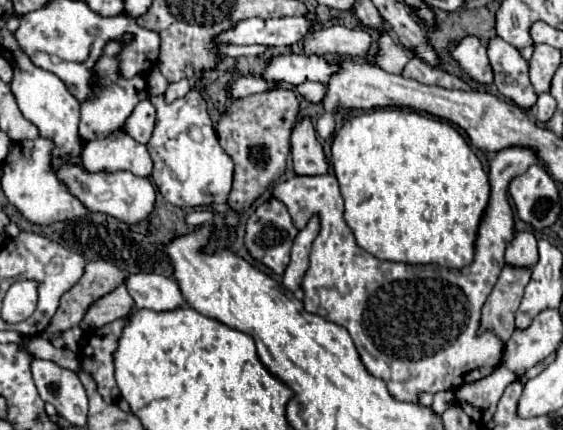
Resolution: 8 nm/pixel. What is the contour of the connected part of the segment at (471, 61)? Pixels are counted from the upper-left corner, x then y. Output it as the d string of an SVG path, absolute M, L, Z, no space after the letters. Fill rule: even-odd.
M474 35L462 37L452 49L452 57L460 65L460 69L468 73L476 83L482 83L482 85L492 83L492 67L488 65L486 47L480 43L478 37Z

